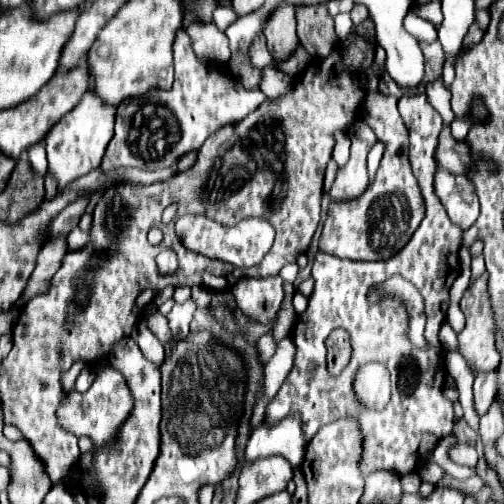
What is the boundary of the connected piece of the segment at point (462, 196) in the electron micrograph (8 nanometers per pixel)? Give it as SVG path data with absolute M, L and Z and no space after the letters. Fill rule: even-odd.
M439 170L435 176L435 192L453 224L457 224L461 230L467 230L477 220L479 200L467 176Z

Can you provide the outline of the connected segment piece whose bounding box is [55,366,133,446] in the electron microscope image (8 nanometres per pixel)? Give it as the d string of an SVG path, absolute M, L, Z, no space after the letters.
M107 366L97 372L97 378L87 392L77 392L77 390L65 392L55 414L61 428L65 428L67 432L73 432L77 438L91 436L93 444L101 446L105 440L115 436L119 424L127 418L131 406L133 406L133 398L129 394L125 378L113 366Z

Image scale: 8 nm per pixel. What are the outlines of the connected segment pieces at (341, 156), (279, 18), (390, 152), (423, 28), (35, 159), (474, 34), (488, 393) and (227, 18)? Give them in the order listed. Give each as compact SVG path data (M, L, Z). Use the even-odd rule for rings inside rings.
M335 132L335 150L333 150L333 160L337 162L337 166L343 166L345 160L349 160L349 136L345 132Z
M281 4L269 18L265 26L265 38L267 38L267 48L273 56L273 66L279 68L285 64L295 50L301 46L297 40L295 32L295 6L291 4Z
M381 92L367 94L361 104L361 114L375 130L377 138L385 144L385 154L381 158L375 182L359 198L329 202L327 220L319 238L319 250L349 260L387 260L409 242L421 224L425 202L409 166L407 128L399 116L397 98Z
M409 11L405 17L404 27L419 42L432 43L438 37L437 28L413 11Z
M39 142L35 146L29 148L29 162L31 162L31 168L33 172L37 172L37 176L45 176L47 172L47 158L45 158L45 144Z
M474 22L464 38L463 46L464 48L470 48L475 44L478 44L483 38L484 30L480 28L480 26Z
M495 372L489 374L479 374L473 384L473 404L479 416L483 416L489 410L489 404L493 404L497 392L497 382L495 382Z
M217 6L217 10L213 12L213 22L217 24L219 30L225 30L229 24L235 22L235 12L229 6Z

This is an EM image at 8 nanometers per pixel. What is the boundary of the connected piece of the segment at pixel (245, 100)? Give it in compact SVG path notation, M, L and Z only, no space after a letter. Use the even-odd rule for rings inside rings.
M185 30L177 32L177 40L173 44L173 63L175 77L170 89L153 90L143 96L123 100L117 106L115 134L107 146L107 154L103 156L103 170L121 166L135 166L141 170L173 166L183 154L199 150L205 138L215 134L221 126L245 118L249 112L253 112L259 104L267 100L261 90L245 90L235 78L225 76L217 68L203 66L195 58ZM155 92L159 96L165 94L164 106L137 108L141 102L145 102L145 98L153 96Z

